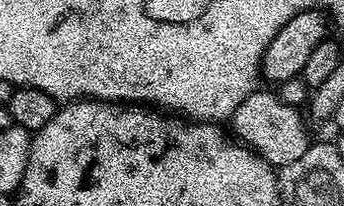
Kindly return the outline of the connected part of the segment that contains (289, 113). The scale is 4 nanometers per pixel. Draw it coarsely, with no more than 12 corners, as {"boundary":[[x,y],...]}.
{"boundary":[[273,91],[236,106],[233,135],[281,170],[308,150],[303,113]]}

